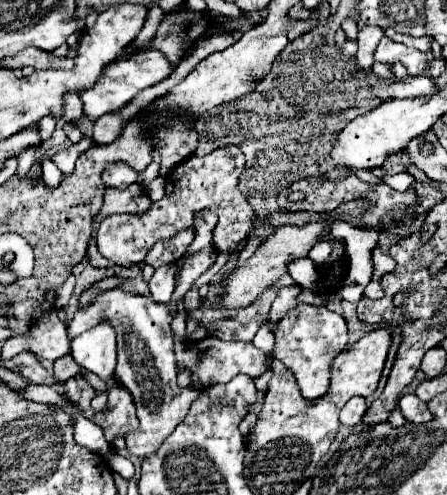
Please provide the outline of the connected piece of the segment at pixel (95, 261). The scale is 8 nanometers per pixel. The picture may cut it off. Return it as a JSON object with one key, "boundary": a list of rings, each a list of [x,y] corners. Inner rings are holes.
{"boundary":[[[92,235],[92,239],[90,239],[90,243],[88,243],[88,255],[90,255],[90,265],[92,267],[106,267],[106,259],[98,253],[98,249],[94,249],[94,245],[96,245],[96,239],[94,239],[94,235]]]}

